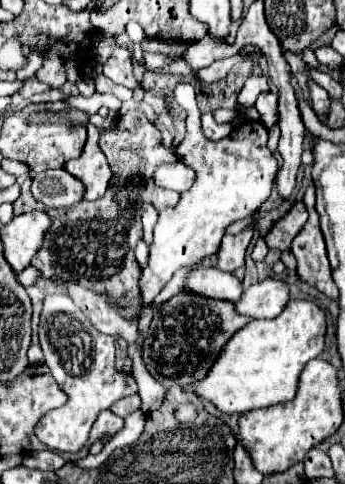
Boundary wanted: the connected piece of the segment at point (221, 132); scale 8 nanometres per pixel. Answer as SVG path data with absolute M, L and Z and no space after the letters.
M211 112L201 115L201 127L203 127L203 133L207 139L223 139L227 137L231 131L233 131L233 125L231 123L217 123L214 120Z

